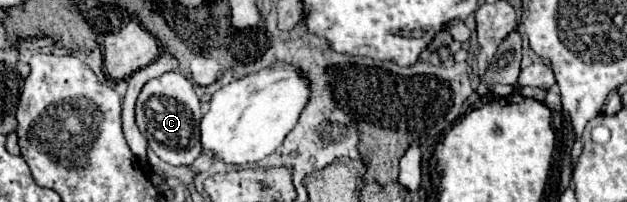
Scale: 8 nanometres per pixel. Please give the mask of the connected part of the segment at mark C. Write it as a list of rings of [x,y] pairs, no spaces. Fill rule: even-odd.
[[[169,71],[157,79],[151,79],[137,99],[137,127],[149,141],[155,155],[175,167],[191,165],[201,155],[201,131],[199,123],[203,117],[201,101],[193,89],[193,83],[177,73]]]

